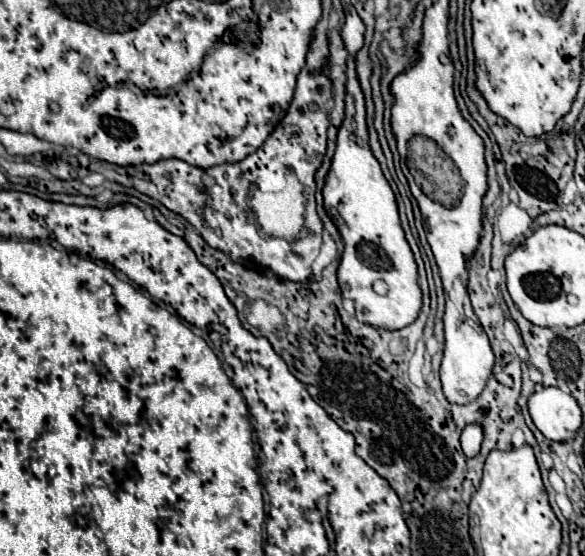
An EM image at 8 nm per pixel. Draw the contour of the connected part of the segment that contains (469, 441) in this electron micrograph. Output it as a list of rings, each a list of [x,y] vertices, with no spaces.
[[[470,425],[462,431],[460,435],[460,443],[462,443],[462,451],[466,457],[476,457],[480,453],[482,447],[482,439],[484,439],[484,431],[480,425]]]

